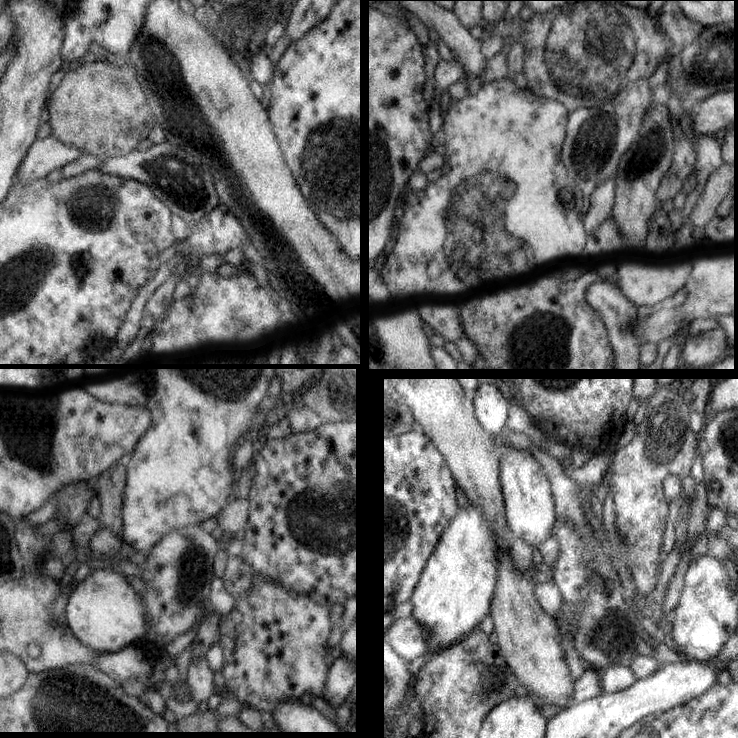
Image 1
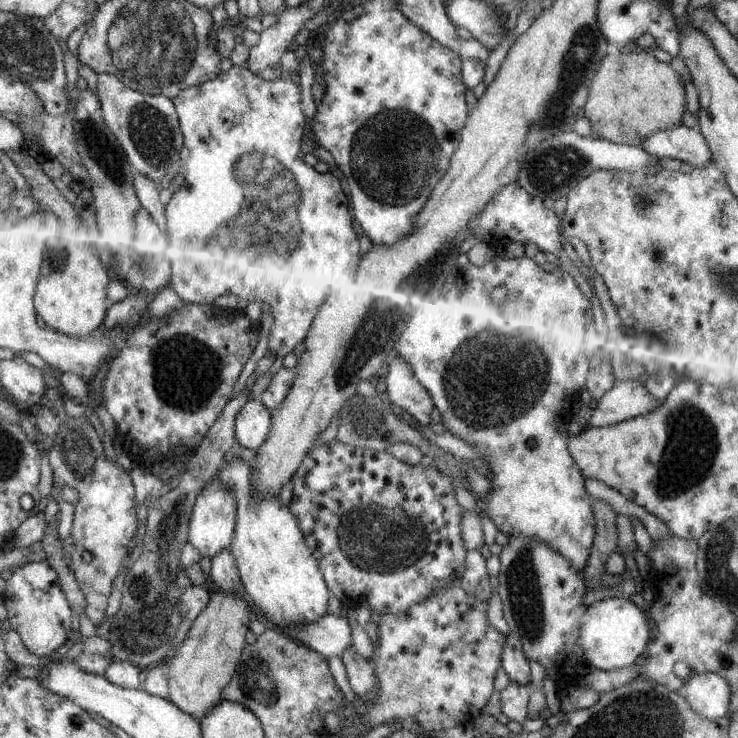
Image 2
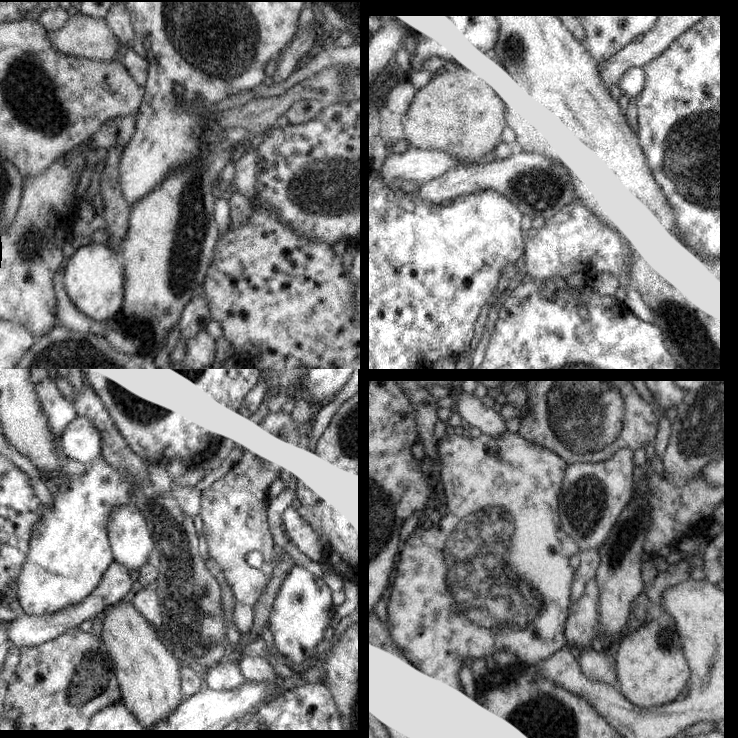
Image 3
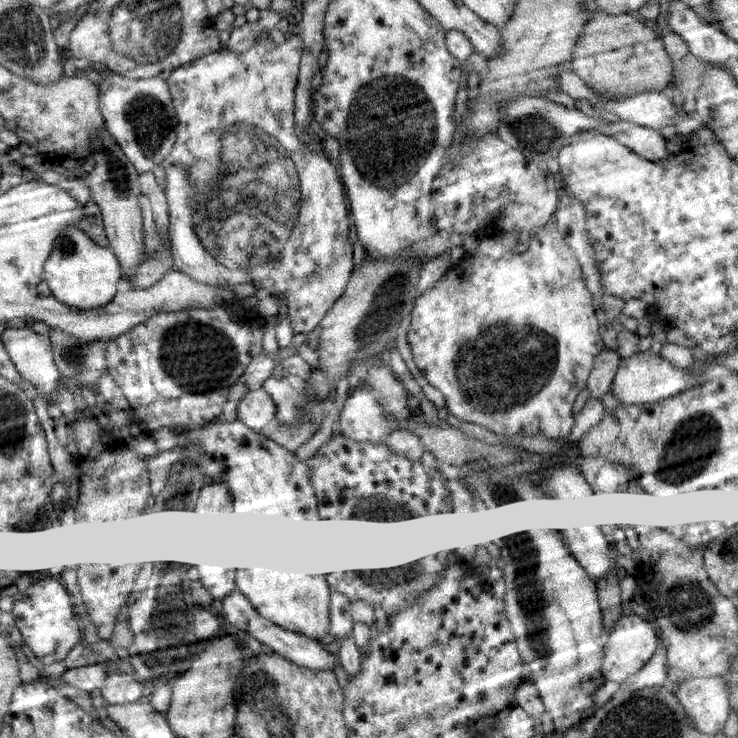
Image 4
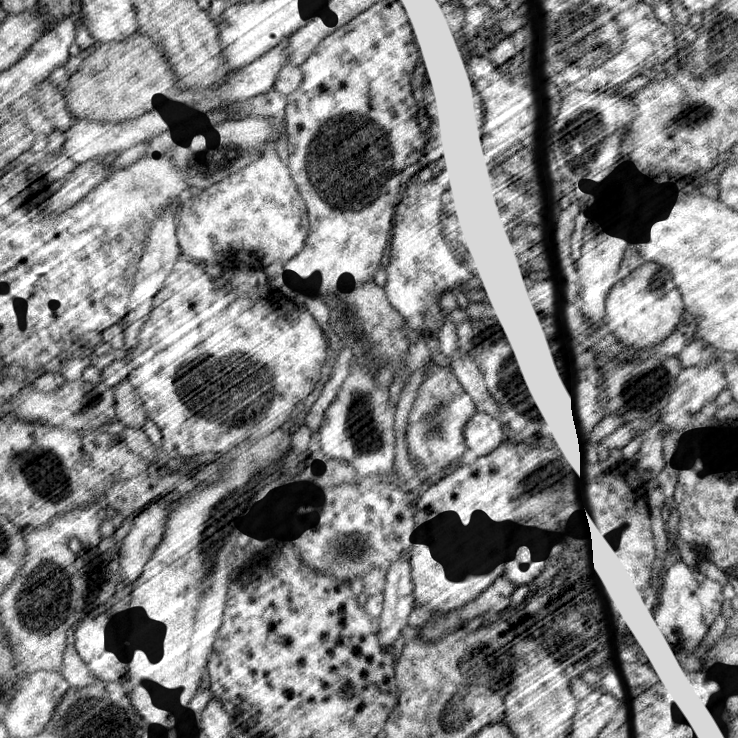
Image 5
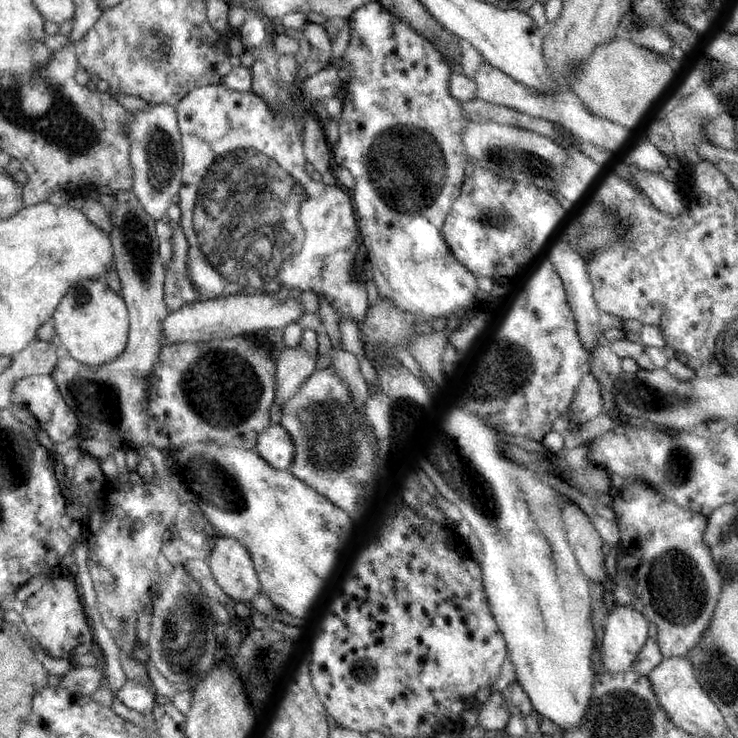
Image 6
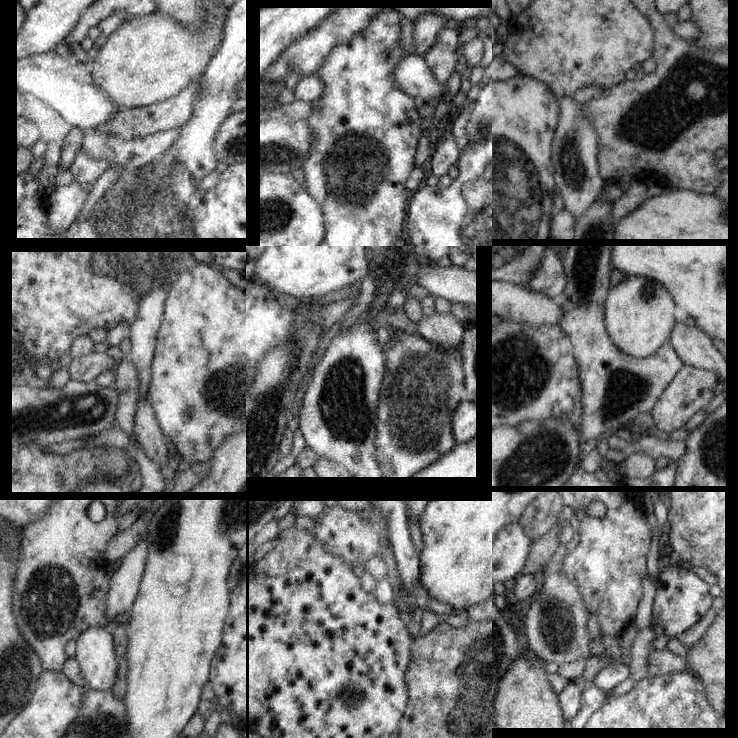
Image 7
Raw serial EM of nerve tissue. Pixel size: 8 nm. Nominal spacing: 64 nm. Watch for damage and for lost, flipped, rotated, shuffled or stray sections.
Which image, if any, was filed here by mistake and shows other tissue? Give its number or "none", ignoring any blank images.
none

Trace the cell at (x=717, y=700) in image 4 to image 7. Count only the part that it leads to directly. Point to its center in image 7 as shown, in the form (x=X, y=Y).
(x=54, y=706)

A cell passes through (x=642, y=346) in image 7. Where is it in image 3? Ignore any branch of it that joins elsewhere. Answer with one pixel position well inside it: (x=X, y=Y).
(x=650, y=666)

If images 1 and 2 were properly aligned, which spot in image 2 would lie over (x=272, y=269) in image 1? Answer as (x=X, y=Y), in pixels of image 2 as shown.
(x=469, y=242)

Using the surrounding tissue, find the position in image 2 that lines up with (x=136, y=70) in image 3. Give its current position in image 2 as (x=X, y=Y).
(x=581, y=431)

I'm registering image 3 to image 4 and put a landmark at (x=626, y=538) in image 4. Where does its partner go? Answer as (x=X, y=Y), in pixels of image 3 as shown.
(x=98, y=163)

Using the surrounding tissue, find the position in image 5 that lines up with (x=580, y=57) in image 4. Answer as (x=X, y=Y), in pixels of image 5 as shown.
(x=159, y=87)

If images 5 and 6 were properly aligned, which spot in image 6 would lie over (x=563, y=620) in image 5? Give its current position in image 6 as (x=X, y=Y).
(x=196, y=629)

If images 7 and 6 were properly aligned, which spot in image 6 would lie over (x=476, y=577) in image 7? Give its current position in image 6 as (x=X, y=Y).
(x=288, y=584)

